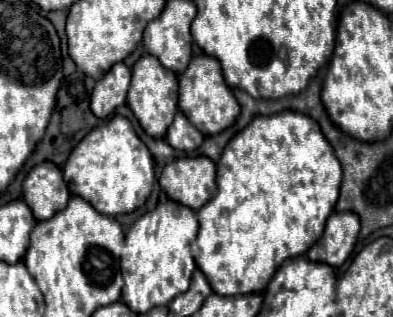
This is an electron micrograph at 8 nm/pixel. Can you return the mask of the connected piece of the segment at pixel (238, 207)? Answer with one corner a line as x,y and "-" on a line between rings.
283,111
283,113
277,113
277,115
269,115
269,117
257,115
223,149
221,159
217,161
217,195
197,211
199,233
197,233
197,239
191,245
191,255
193,255
195,263
197,263
197,267
205,273
205,277
207,277
209,285
213,287
213,291
217,295
263,293
265,287
267,287
267,283
269,283
269,279
271,279
271,275
279,269
279,263
283,263
285,259
295,257
295,255
305,255
309,251
309,247
321,237
323,227
325,227
325,221
333,213
335,201
339,197
339,187
341,187
341,165
339,165
339,161
337,161
337,157
333,153
333,147
329,145
329,141
321,133
319,125
311,117
307,117
303,113
297,113
297,111

